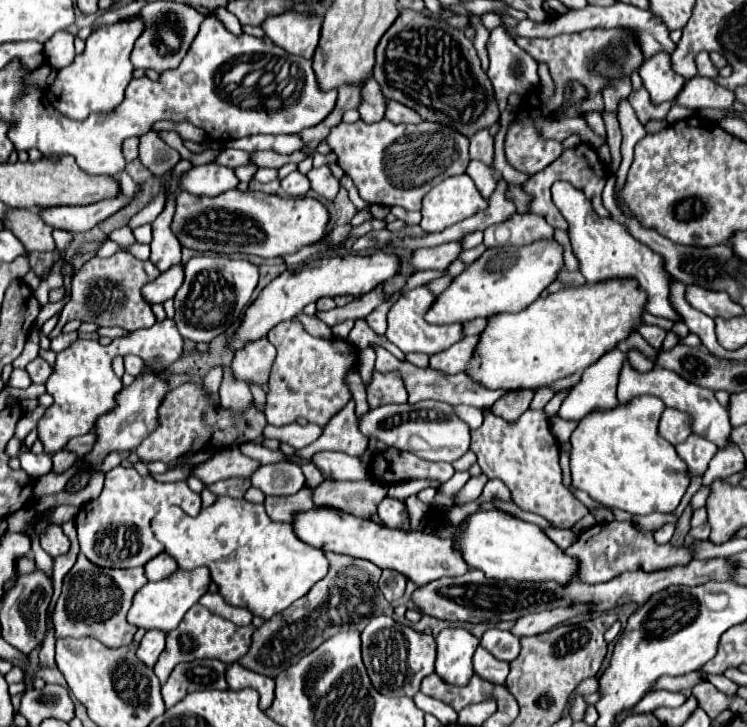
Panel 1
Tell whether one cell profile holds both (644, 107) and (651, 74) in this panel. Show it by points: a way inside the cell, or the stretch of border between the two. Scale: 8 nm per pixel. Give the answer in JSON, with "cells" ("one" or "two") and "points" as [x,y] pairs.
{"cells":"two","points":[[643,85],[645,86],[645,89],[647,89],[647,91],[649,92],[651,101],[653,101],[653,103],[657,104],[666,102],[669,104]]}

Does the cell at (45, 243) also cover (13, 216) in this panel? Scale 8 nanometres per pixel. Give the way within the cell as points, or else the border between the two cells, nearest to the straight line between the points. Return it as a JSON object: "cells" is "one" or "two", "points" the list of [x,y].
{"cells":"one","points":[[31,226]]}

